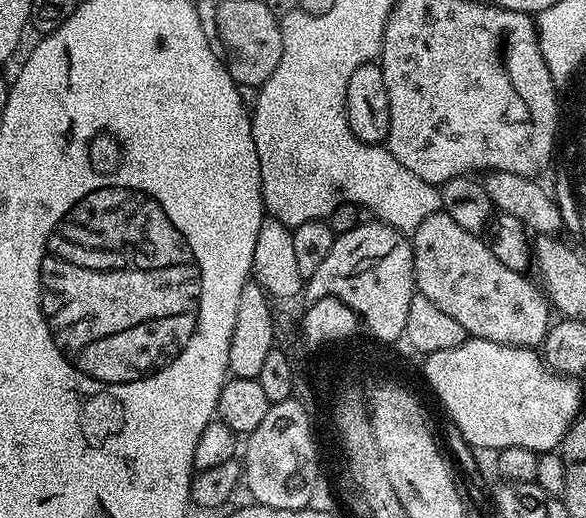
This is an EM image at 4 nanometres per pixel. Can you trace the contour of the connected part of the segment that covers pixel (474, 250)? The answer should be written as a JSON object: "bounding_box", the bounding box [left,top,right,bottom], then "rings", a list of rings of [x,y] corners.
{"bounding_box":[412,212,552,347],"rings":[[[444,212],[428,216],[428,220],[424,220],[424,224],[420,224],[420,228],[416,228],[412,235],[417,293],[432,300],[440,312],[452,316],[452,320],[456,320],[456,324],[460,324],[460,328],[464,328],[471,338],[483,338],[509,346],[541,347],[552,325],[552,307],[545,293],[533,281],[530,283],[523,271],[500,264],[489,245],[482,240],[479,235],[460,228],[460,224],[456,224],[456,220]]]}

